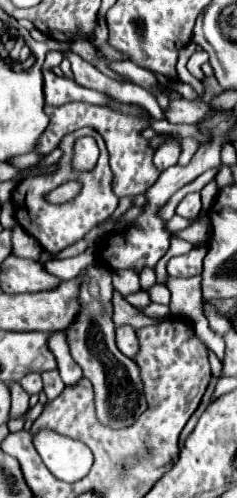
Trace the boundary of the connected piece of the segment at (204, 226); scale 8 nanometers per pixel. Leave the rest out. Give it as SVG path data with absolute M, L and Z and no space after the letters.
M201 212L199 217L201 221L197 221L197 223L189 225L187 229L179 231L179 237L185 239L185 241L189 241L189 243L193 243L193 245L197 245L197 243L201 243L201 241L205 243L211 235L211 223L210 220L207 219L208 214Z

